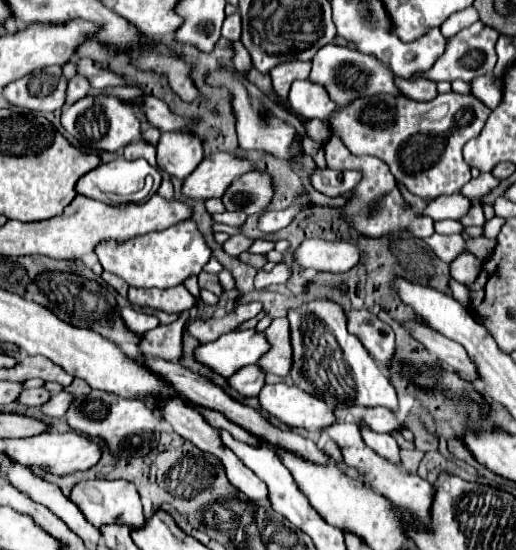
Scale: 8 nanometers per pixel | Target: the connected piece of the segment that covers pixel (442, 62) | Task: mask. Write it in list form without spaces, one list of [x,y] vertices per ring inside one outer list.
[[[477,21],[469,29],[463,29],[455,37],[451,37],[449,43],[447,43],[447,51],[435,61],[435,65],[427,73],[423,73],[419,77],[427,77],[427,79],[433,79],[433,81],[449,81],[451,83],[455,79],[471,81],[475,77],[489,75],[489,73],[493,73],[495,63],[497,63],[497,55],[495,55],[497,39],[499,39],[499,31],[495,31],[493,27],[487,27],[485,23]]]

